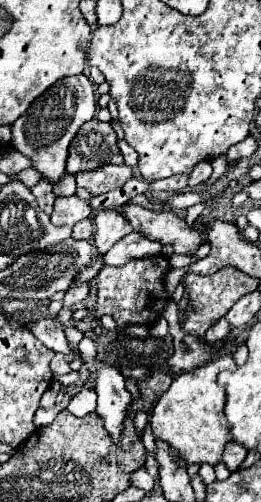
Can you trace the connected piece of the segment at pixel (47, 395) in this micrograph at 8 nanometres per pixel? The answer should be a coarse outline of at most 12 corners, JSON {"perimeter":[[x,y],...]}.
{"perimeter":[[53,381],[49,389],[42,395],[40,407],[50,408],[54,405],[57,393],[61,387],[52,388]]}

